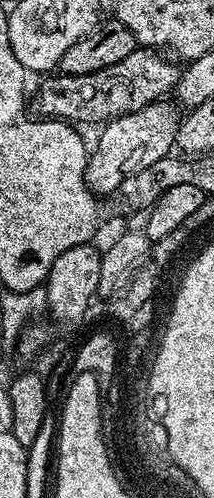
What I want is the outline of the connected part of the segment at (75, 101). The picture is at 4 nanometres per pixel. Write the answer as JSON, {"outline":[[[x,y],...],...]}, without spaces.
{"outline":[[[139,46],[133,54],[129,54],[129,58],[121,58],[121,62],[113,62],[113,66],[105,66],[93,74],[48,75],[44,79],[47,81],[40,86],[39,93],[35,96],[35,104],[39,107],[40,117],[66,120],[79,126],[84,126],[83,124],[99,126],[117,116],[141,110],[154,104],[156,100],[174,93],[176,85],[179,84],[180,71],[180,65],[174,59]]]}

